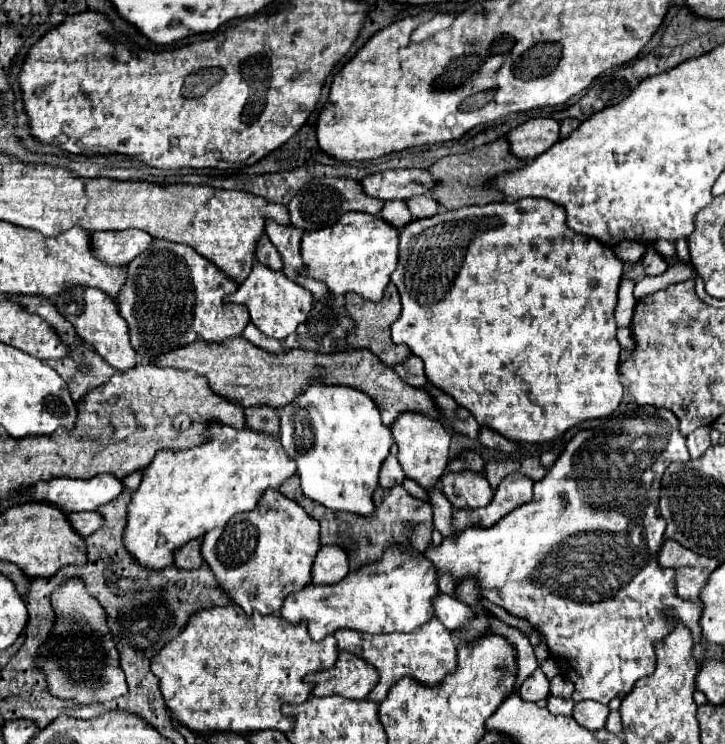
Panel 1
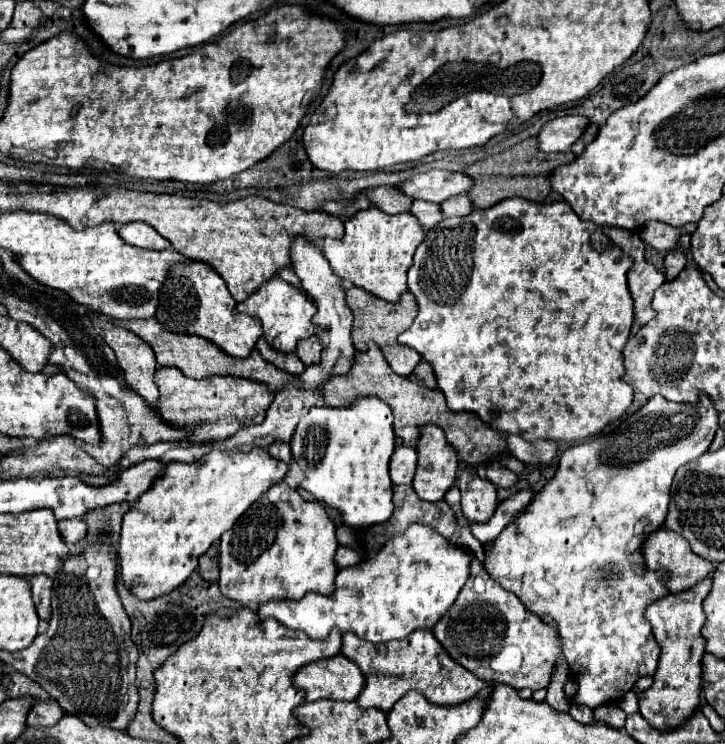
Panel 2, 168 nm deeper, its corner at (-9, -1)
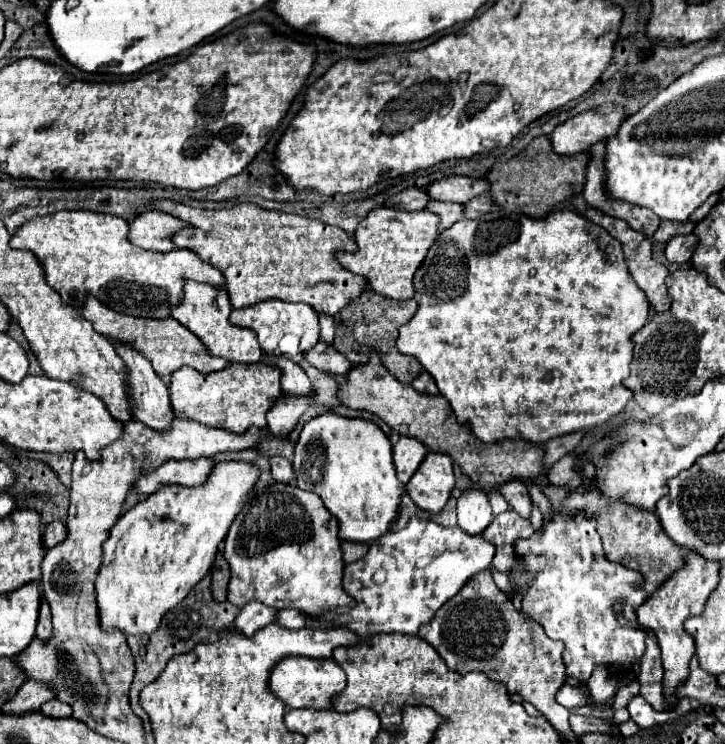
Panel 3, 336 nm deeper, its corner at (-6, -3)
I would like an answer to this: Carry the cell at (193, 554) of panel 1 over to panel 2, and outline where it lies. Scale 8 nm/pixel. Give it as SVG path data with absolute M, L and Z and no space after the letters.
M219 545L211 547L211 551L207 551L207 555L203 555L203 559L199 559L197 573L209 583L219 581Z

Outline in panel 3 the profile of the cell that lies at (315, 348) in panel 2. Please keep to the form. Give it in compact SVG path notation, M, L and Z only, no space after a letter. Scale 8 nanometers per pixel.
M318 341L310 351L306 351L304 359L312 367L322 369L330 375L344 375L352 367L352 363L348 363L348 359L342 353L338 353L330 343L324 341Z

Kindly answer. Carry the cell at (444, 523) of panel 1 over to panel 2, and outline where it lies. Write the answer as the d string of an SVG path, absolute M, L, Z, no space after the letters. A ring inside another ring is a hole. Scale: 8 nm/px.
M473 559L471 563L469 579L463 585L459 597L455 599L447 615L443 615L443 619L439 619L439 623L433 627L433 635L443 645L443 649L451 655L451 659L455 659L459 665L463 665L479 679L501 681L515 689L531 689L531 691L549 687L551 675L563 651L561 635L557 633L557 629L541 621L541 617L537 617L535 613L527 611L523 603L515 595L511 595L511 591L505 591L499 583L495 583L489 577L485 567L477 559ZM477 575L485 579L483 593L477 593L473 589L473 581ZM505 645L515 645L523 653L523 661L517 671L501 673L501 671L493 671L489 665L499 655L499 651L505 649Z

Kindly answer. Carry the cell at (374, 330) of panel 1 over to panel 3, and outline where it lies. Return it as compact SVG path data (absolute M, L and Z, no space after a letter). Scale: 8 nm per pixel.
M364 289L360 293L360 297L356 297L354 301L350 301L350 305L346 305L340 313L334 315L336 337L334 337L332 345L342 355L346 355L346 359L352 361L352 365L360 365L362 363L362 347L376 349L378 355L380 355L380 361L384 363L384 367L398 381L412 383L412 379L422 371L422 365L414 357L408 357L408 355L400 353L396 349L396 339L398 339L398 327L404 325L406 321L410 321L416 311L418 311L416 299L392 301L392 299L386 299L386 297L370 291L370 289Z

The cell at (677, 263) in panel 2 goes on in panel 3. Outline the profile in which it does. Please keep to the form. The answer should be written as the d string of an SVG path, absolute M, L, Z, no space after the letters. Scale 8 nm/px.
M676 235L666 245L666 259L670 263L682 265L682 263L690 261L694 249L696 249L696 237L692 237L692 235L686 235L686 237Z

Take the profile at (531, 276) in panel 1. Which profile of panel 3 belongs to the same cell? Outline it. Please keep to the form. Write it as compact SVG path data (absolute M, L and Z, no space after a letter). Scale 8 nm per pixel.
M570 209L552 211L544 219L534 219L524 213L506 215L502 211L484 213L484 217L478 217L474 221L460 219L456 221L456 225L436 237L426 259L414 275L414 289L418 311L404 327L400 327L396 347L400 349L400 353L412 355L422 363L422 367L434 377L440 393L450 401L458 423L468 423L474 435L480 437L480 441L492 443L500 439L524 439L540 445L560 435L594 429L612 419L614 415L622 413L632 399L632 391L626 389L622 381L630 375L630 361L634 349L632 335L648 319L648 301L644 297L644 291L632 281L632 275L628 273L620 243L590 219Z

